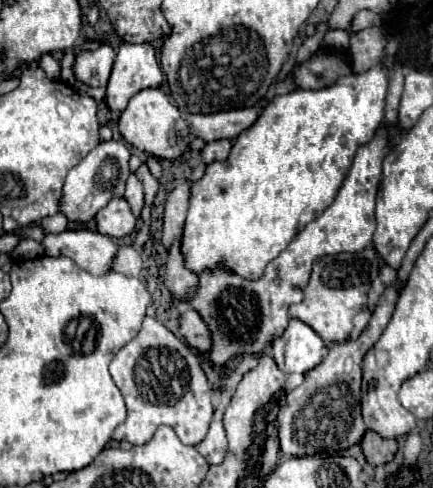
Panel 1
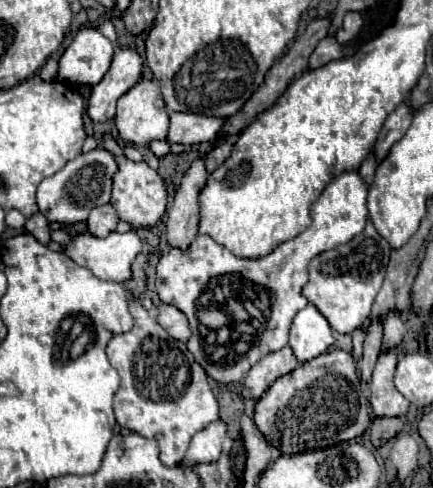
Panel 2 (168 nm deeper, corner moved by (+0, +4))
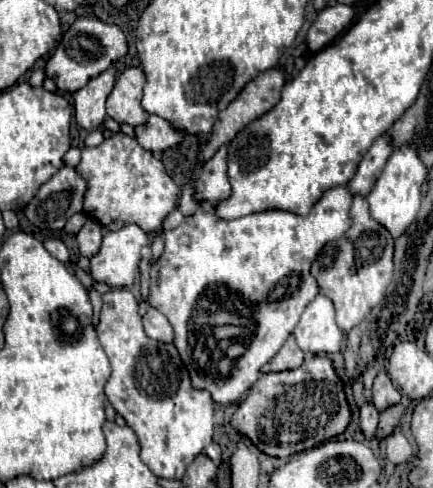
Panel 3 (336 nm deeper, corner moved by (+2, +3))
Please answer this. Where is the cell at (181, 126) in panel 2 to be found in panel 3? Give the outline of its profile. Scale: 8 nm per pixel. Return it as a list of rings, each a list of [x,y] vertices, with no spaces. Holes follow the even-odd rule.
[[[151,114],[145,124],[135,126],[135,140],[139,146],[151,152],[163,152],[165,148],[171,148],[179,144],[185,138],[183,132],[177,132],[167,120]]]

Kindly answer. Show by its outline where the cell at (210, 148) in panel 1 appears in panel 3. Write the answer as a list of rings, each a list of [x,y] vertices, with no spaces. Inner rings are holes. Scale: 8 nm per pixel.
[[[221,146],[213,158],[209,158],[203,166],[199,176],[193,182],[195,200],[207,202],[221,202],[231,196],[231,184],[227,180],[227,146]]]

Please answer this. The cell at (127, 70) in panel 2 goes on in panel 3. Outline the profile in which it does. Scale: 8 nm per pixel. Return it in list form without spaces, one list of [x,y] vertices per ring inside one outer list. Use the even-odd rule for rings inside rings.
[[[107,68],[97,78],[91,78],[81,90],[73,94],[75,122],[79,128],[91,132],[105,120],[105,100],[115,84],[115,68]]]

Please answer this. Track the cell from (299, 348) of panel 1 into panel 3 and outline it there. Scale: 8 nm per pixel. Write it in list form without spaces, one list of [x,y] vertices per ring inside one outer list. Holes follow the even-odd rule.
[[[317,294],[315,300],[309,302],[305,312],[301,314],[299,324],[293,330],[293,336],[297,338],[297,344],[303,352],[339,352],[343,332],[335,322],[333,302],[327,296]]]

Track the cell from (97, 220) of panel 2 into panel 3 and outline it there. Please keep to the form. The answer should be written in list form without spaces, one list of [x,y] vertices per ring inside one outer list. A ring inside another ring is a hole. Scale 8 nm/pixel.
[[[89,218],[85,222],[85,226],[79,230],[77,244],[79,244],[79,252],[83,256],[87,256],[87,258],[91,258],[93,254],[99,252],[99,246],[101,246],[101,224],[95,218]]]

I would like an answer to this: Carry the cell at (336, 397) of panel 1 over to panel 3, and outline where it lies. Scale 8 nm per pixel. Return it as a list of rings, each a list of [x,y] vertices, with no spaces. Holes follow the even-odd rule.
[[[309,354],[299,370],[261,374],[251,386],[247,398],[231,416],[231,426],[251,440],[263,454],[287,458],[341,434],[349,420],[351,410],[331,360]]]

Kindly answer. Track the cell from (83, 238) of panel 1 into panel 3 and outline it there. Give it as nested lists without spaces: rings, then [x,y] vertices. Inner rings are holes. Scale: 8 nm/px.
[[[137,224],[107,232],[101,250],[91,256],[93,280],[105,282],[111,288],[129,288],[141,260],[141,248],[147,244],[151,240]]]

